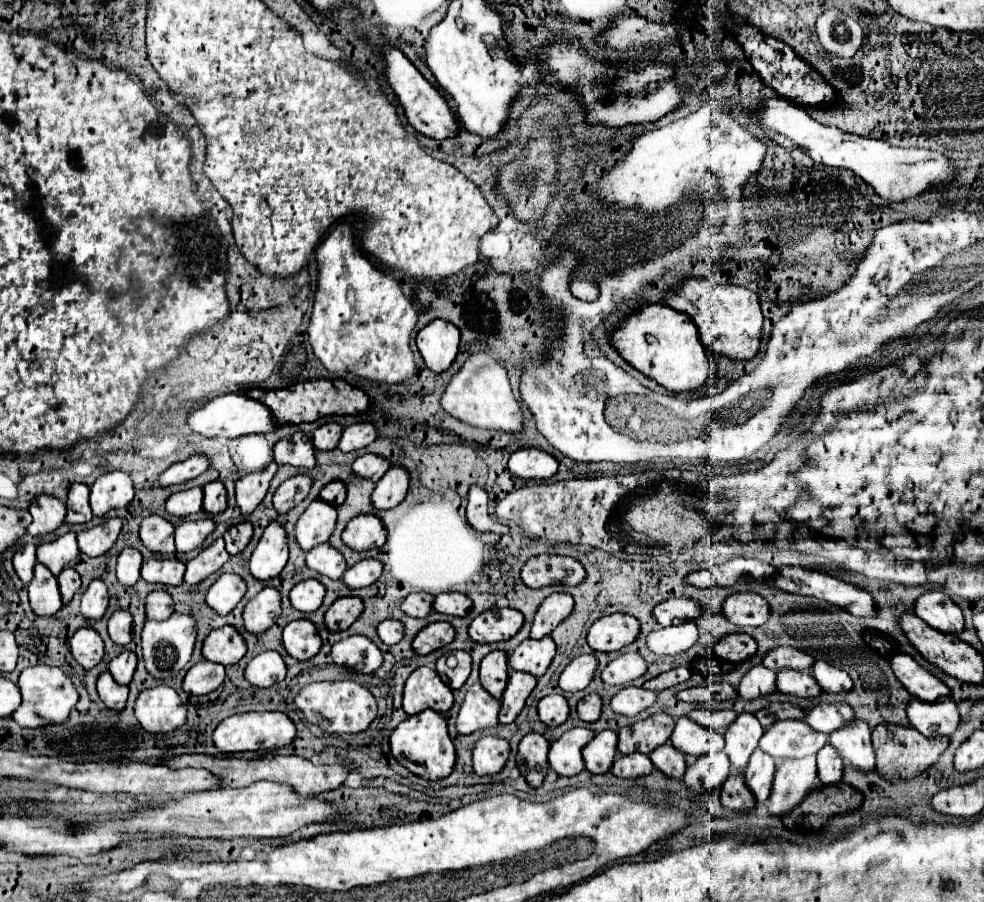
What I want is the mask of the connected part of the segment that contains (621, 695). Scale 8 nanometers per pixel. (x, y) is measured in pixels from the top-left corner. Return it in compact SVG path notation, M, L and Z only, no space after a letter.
M627 686L627 688L621 688L613 696L611 708L613 708L613 712L619 712L619 714L625 714L625 716L635 716L641 710L649 708L655 702L655 698L657 698L657 694L651 692L651 690Z

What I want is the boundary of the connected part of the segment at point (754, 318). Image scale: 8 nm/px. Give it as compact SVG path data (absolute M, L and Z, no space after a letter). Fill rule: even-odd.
M691 278L683 284L679 292L669 294L667 304L675 310L685 312L695 322L701 342L707 350L741 362L757 356L761 346L763 314L755 292L737 286L715 286L711 284L711 280Z

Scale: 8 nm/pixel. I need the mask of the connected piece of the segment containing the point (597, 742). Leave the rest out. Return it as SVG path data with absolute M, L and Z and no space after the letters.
M603 730L583 748L585 768L591 774L605 774L611 770L611 764L617 754L617 732Z

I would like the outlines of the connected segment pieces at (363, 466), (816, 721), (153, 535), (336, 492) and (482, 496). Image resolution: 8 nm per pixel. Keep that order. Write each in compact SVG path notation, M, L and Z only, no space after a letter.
M363 454L359 456L353 464L351 464L351 470L355 476L359 478L369 478L373 482L379 482L381 476L389 470L389 464L385 458L381 456L375 456L375 454Z
M817 700L803 712L805 712L805 722L817 732L825 732L825 734L833 732L835 728L841 728L845 722L855 718L855 712L847 702Z
M147 516L141 522L141 542L155 554L167 556L175 552L173 524L161 516Z
M339 480L337 482L329 482L321 490L319 500L327 502L327 504L333 504L333 506L341 506L343 500L345 500L345 486L343 486L343 482L339 482Z
M479 486L471 488L469 496L467 496L467 520L473 526L473 530L477 532L493 532L493 534L507 534L509 526L491 520L489 512L487 512L487 492Z

